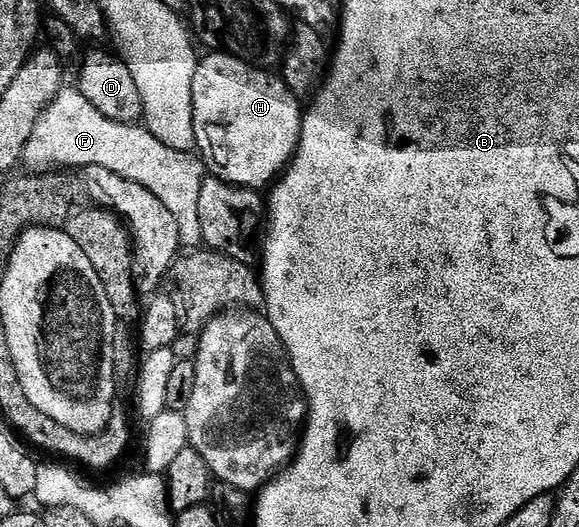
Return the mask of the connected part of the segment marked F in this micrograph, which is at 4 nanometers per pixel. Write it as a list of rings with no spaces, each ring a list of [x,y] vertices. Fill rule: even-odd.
[[[64,88],[55,100],[41,113],[40,119],[34,125],[33,135],[29,142],[25,144],[23,155],[23,165],[33,166],[36,172],[52,172],[57,168],[87,168],[89,166],[101,166],[110,168],[118,176],[126,180],[136,182],[142,188],[154,192],[166,208],[178,220],[180,229],[180,240],[185,247],[196,248],[204,241],[202,236],[202,220],[198,220],[198,192],[202,188],[206,171],[204,166],[195,158],[195,153],[175,150],[162,140],[158,140],[143,125],[117,122],[112,118],[107,118],[86,98],[78,88]]]

